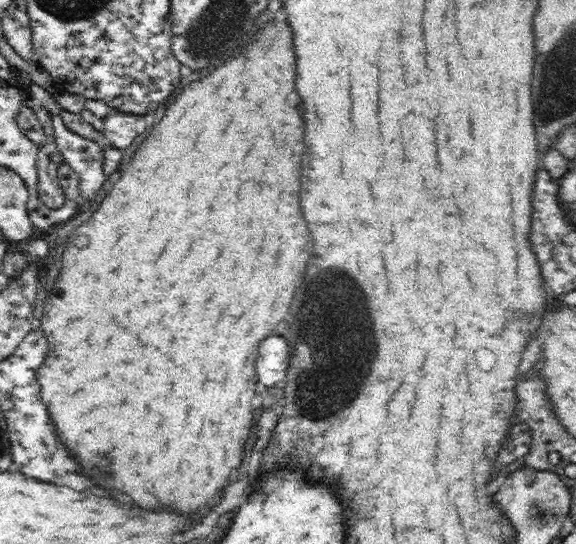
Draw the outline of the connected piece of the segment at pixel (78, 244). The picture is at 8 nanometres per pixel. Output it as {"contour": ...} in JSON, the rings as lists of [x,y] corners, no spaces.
{"contour":[[[268,22],[250,46],[234,60],[228,60],[224,70],[214,70],[204,80],[198,80],[182,90],[170,104],[162,122],[138,143],[132,160],[122,176],[103,198],[93,215],[72,231],[64,250],[64,266],[60,278],[45,292],[43,315],[37,325],[48,342],[48,354],[38,369],[42,402],[46,404],[56,434],[78,460],[82,474],[94,478],[104,490],[118,490],[130,496],[146,510],[176,510],[180,514],[202,512],[214,506],[212,496],[220,494],[230,484],[234,466],[240,466],[244,444],[252,426],[250,400],[256,392],[254,364],[258,346],[290,312],[292,294],[302,284],[304,270],[312,252],[312,236],[300,210],[300,158],[304,152],[304,104],[294,88],[296,56],[292,30],[284,22]]]}

